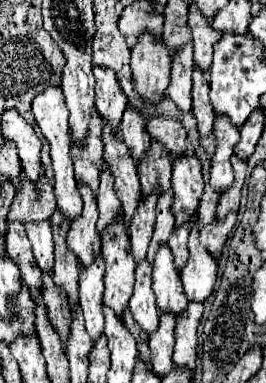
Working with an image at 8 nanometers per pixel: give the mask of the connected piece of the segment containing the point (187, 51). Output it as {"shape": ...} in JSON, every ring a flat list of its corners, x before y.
{"shape":[[188,41,178,51,172,53,172,75,166,93,182,111,190,111,192,107,192,99,190,99,192,65,194,65,192,41]]}

